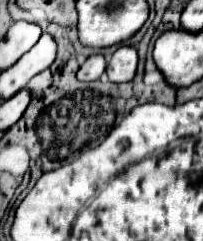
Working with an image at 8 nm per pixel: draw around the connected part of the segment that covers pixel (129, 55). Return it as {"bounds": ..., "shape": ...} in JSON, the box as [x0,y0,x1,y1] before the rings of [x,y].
{"bounds":[107,45,137,83],"shape":[[[121,45],[109,65],[107,65],[107,77],[113,83],[123,83],[123,81],[131,81],[137,69],[137,49],[129,47],[129,45]]]}

